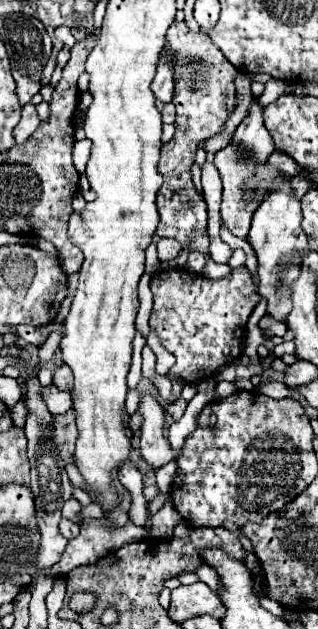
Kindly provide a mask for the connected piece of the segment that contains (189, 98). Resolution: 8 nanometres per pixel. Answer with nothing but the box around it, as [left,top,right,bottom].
[157,23,237,253]

